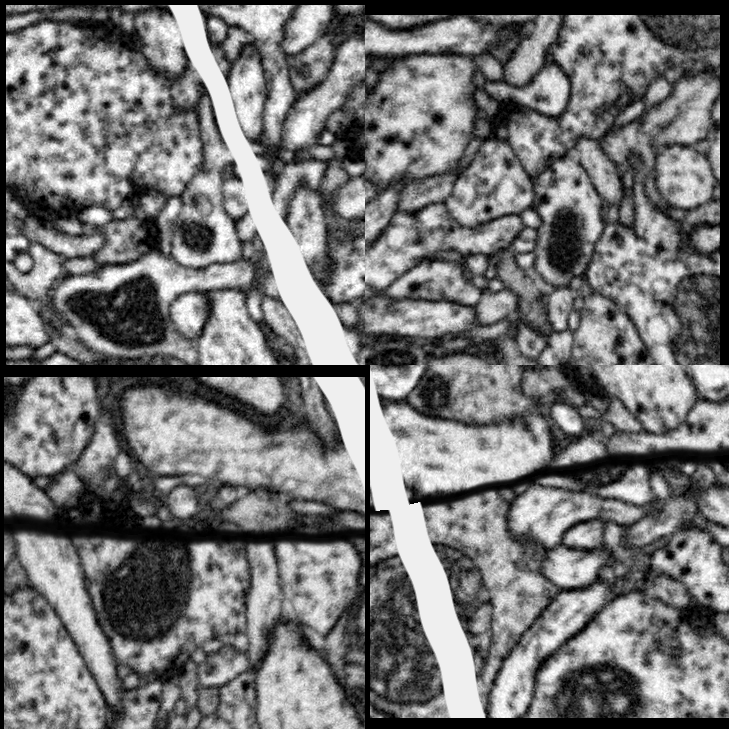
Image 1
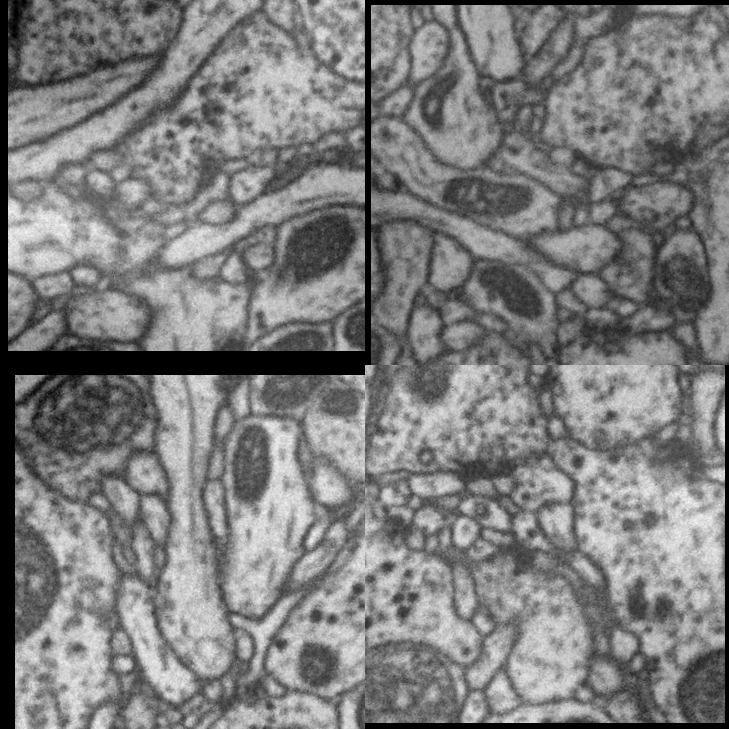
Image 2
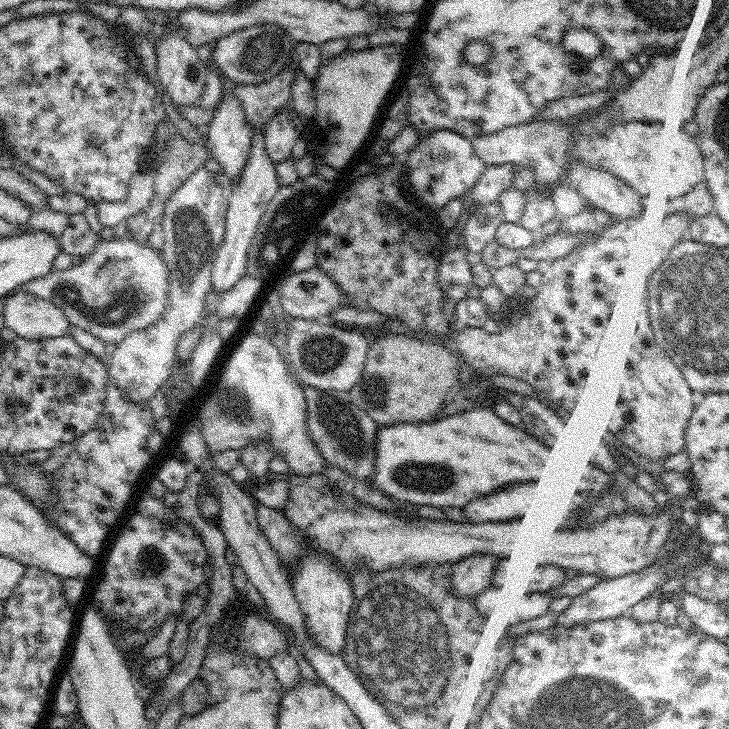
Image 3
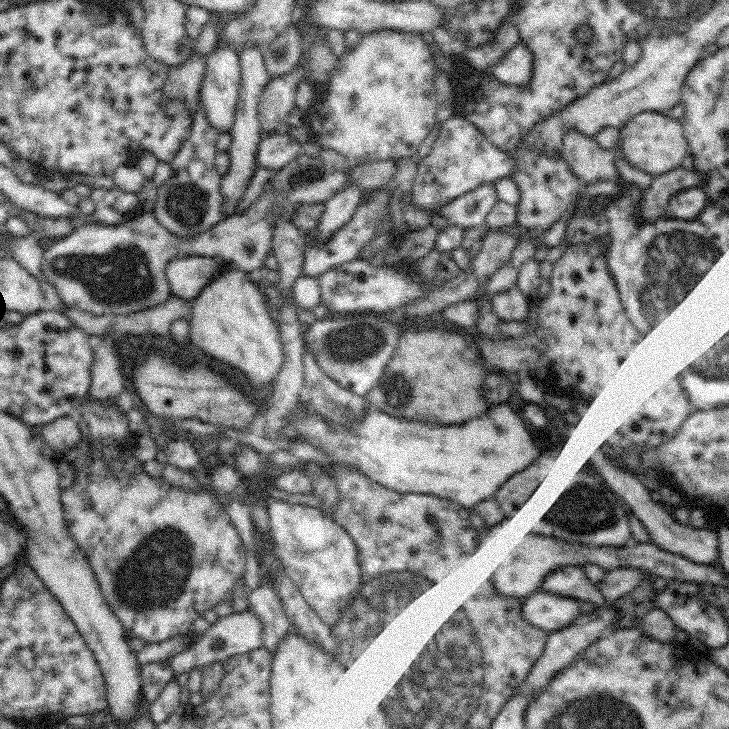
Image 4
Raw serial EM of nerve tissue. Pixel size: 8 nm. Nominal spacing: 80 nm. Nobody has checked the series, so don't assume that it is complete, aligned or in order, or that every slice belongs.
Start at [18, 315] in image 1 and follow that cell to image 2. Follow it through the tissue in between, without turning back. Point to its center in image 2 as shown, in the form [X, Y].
[429, 45]

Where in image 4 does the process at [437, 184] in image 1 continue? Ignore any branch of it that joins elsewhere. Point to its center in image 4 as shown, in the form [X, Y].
[120, 269]

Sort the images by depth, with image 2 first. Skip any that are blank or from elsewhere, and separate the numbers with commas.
2, 3, 4, 1

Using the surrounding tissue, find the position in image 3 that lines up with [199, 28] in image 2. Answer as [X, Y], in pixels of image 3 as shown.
[50, 555]

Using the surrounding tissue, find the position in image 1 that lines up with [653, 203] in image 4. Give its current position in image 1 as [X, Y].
[678, 242]

